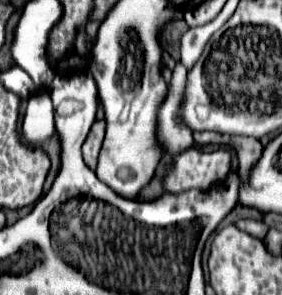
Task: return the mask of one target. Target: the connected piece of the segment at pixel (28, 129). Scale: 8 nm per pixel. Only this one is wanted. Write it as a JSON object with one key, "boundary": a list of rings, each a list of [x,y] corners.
{"boundary":[[[39,91],[27,101],[21,123],[21,137],[27,145],[41,145],[53,135],[53,105],[47,91]]]}

